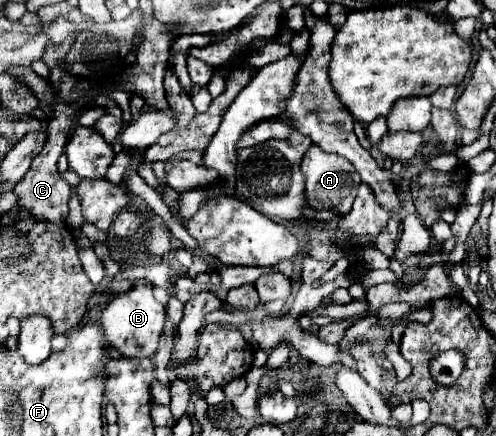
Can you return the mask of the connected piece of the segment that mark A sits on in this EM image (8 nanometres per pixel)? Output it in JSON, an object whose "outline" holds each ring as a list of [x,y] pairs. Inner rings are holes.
{"outline":[[[312,145],[302,161],[300,171],[304,175],[304,185],[306,185],[304,197],[306,197],[308,205],[312,205],[314,209],[324,209],[328,213],[336,213],[338,217],[344,217],[350,211],[356,191],[358,191],[358,185],[362,181],[348,159],[342,159],[340,155],[334,155],[334,153],[326,153],[320,147]]]}

